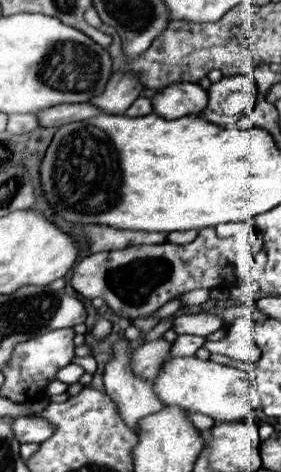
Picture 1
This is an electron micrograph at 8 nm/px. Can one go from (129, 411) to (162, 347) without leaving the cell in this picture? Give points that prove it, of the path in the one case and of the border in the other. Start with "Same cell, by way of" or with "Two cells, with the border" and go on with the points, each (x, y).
Two cells, with the border (132, 352), (132, 356), (130, 357), (130, 362), (128, 365), (129, 372), (136, 374), (136, 377), (141, 377), (151, 381)

